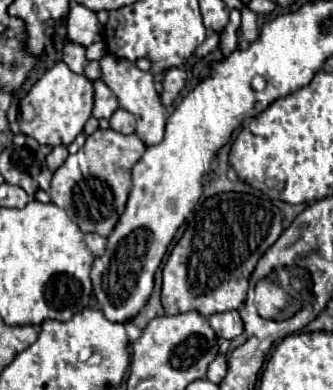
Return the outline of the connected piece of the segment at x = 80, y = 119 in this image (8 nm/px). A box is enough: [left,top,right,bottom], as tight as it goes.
[20,62,94,146]

